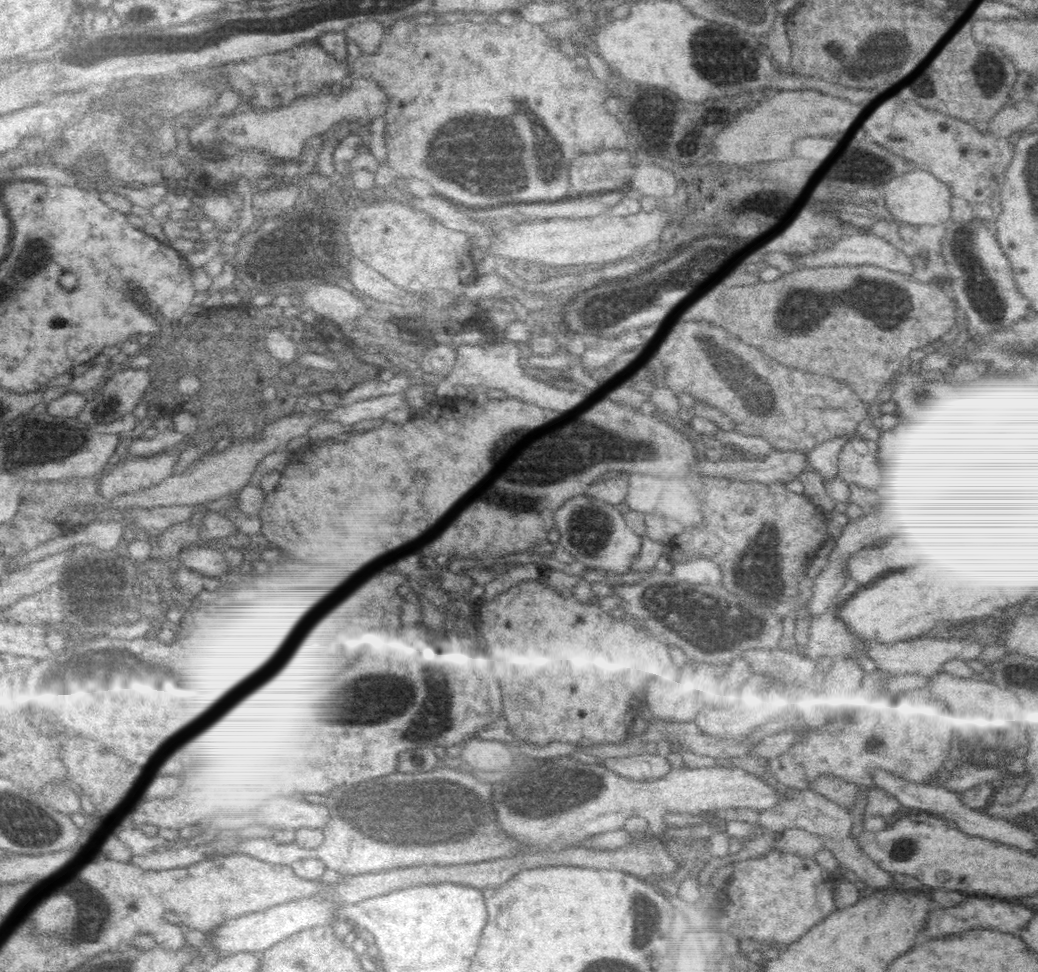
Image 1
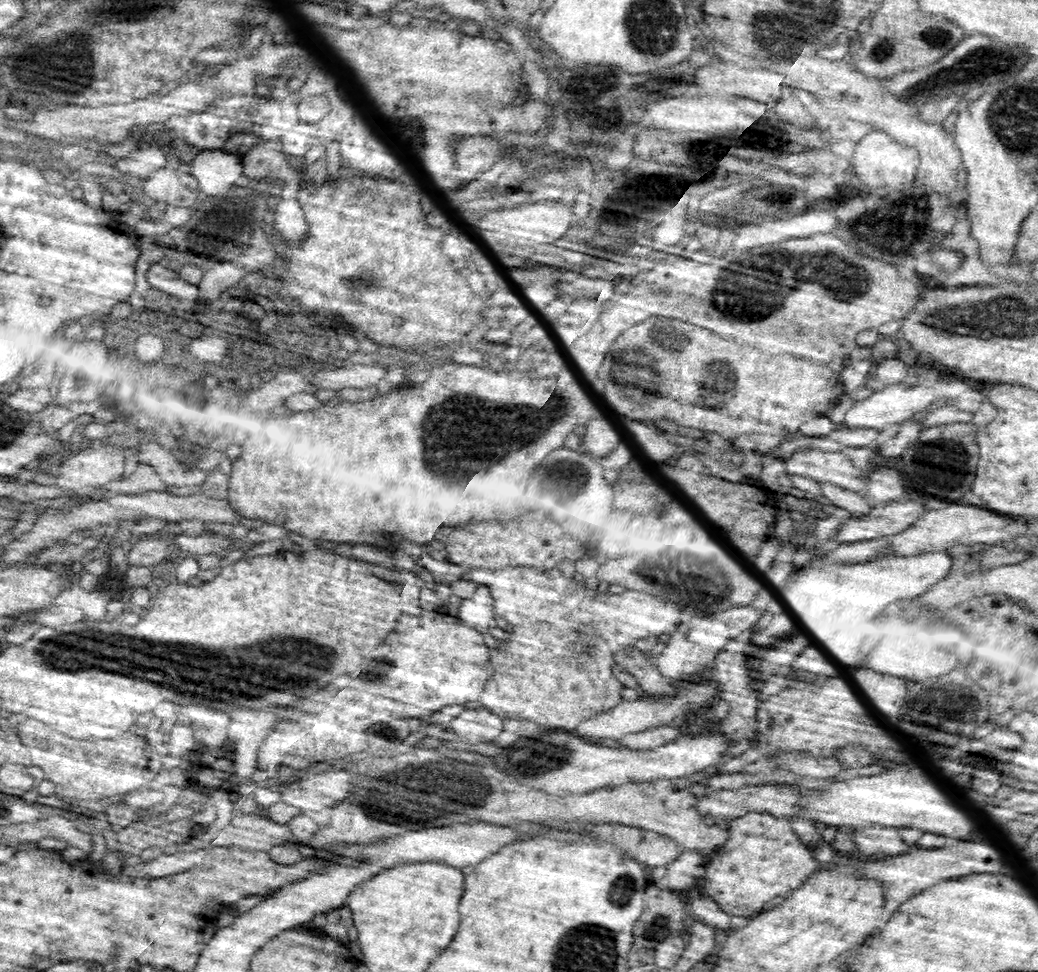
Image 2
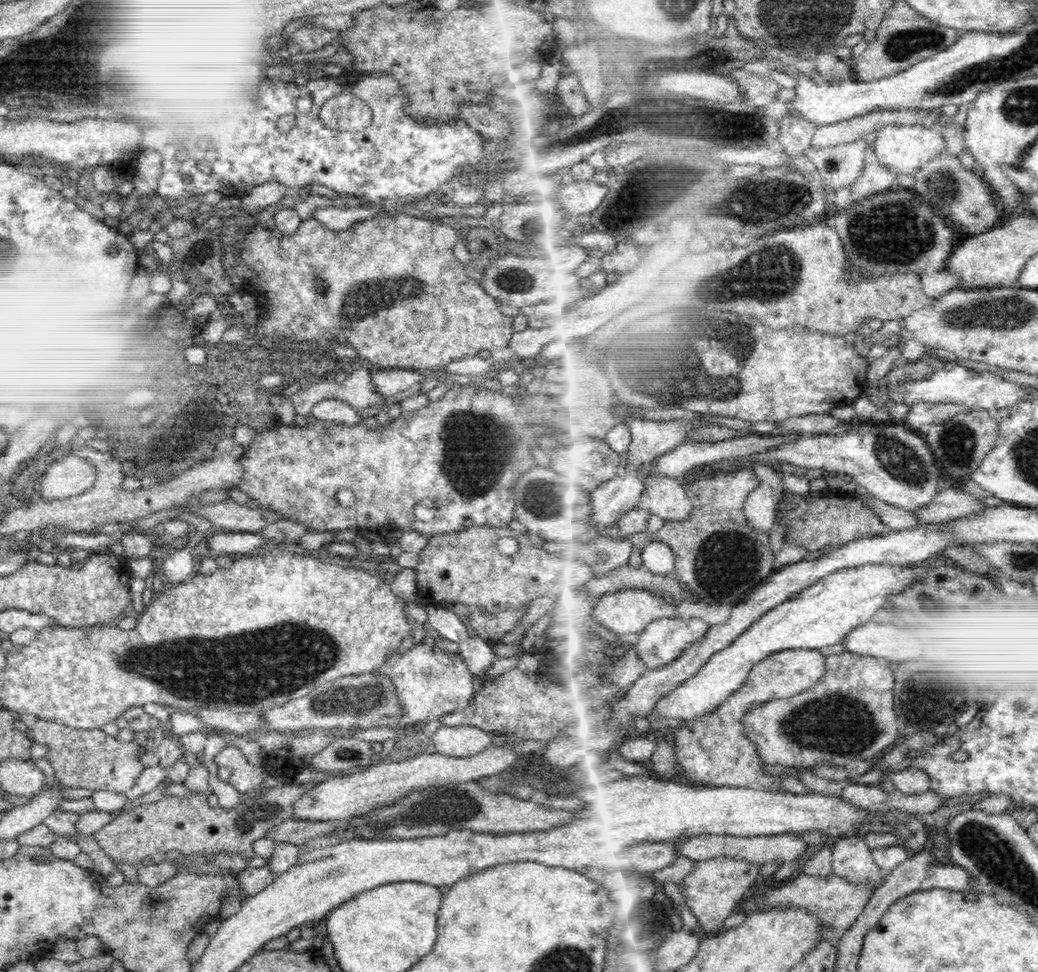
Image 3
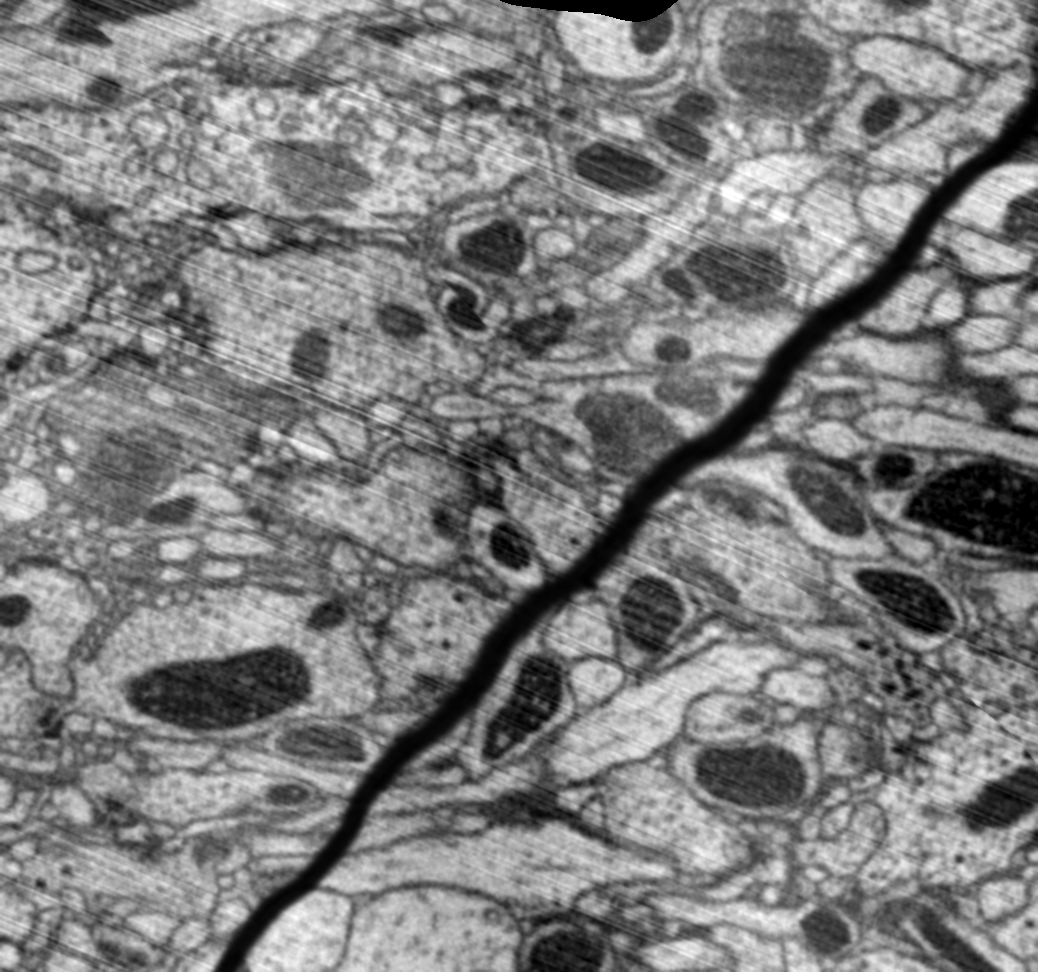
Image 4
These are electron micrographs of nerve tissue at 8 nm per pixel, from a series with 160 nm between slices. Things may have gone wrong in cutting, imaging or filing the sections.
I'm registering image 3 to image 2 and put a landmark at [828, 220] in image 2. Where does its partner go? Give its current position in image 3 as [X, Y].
[838, 217]

